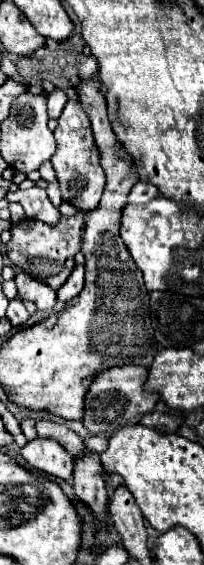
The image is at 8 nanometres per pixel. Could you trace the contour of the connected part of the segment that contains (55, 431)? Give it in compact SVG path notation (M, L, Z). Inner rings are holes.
M39 420L39 422L37 422L37 434L39 434L39 436L47 436L47 438L55 438L55 440L61 442L63 448L65 448L69 454L73 454L75 458L85 452L83 440L81 440L71 428L63 426L63 424L53 424L53 422L49 422L49 420Z

